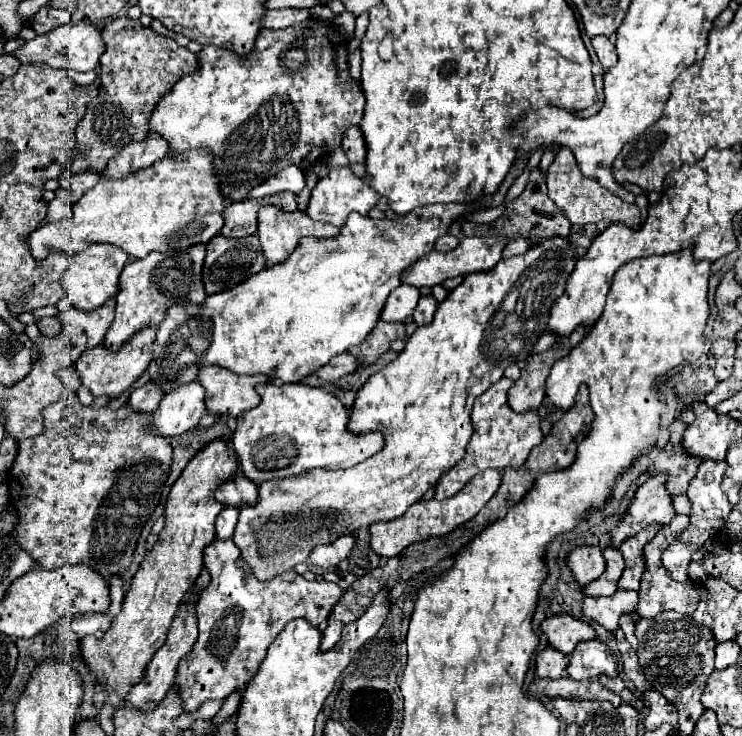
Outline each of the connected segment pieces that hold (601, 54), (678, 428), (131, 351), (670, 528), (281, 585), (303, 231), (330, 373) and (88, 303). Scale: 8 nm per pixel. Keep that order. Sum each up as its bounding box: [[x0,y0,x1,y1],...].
[[592,36,616,68],[644,420,698,498],[76,326,158,398],[636,516,700,618],[176,540,342,712],[258,204,340,266],[314,354,358,380],[62,242,128,312]]

